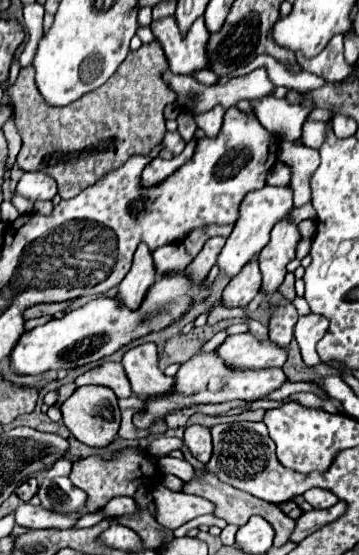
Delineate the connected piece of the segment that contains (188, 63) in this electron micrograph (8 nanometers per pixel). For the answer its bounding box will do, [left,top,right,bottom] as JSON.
[152,16,210,74]

